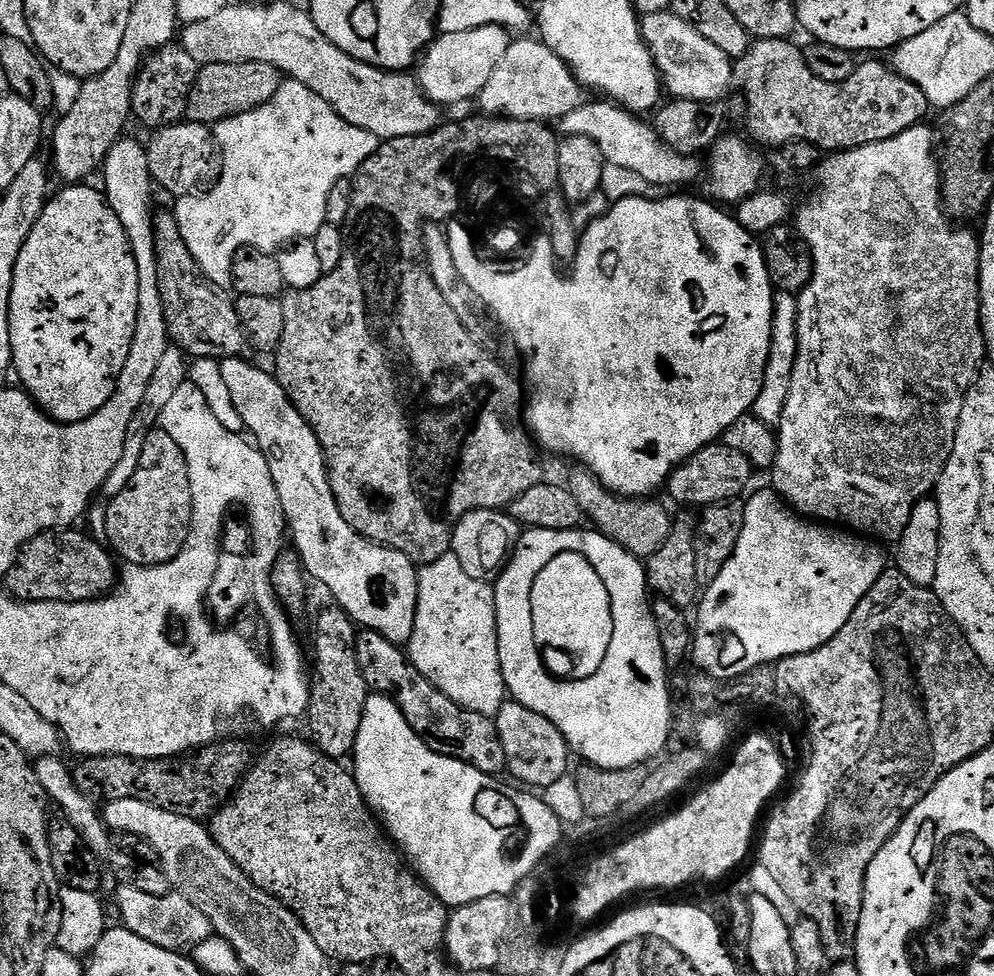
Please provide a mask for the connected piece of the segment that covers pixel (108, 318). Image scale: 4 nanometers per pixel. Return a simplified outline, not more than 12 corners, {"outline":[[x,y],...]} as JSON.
{"outline":[[99,187],[14,266],[14,376],[59,424],[110,402],[138,262]]}

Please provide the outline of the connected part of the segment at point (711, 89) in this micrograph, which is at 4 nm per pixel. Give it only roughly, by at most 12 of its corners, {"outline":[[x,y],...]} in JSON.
{"outline":[[669,10],[640,32],[669,97],[711,104],[734,76],[722,50]]}

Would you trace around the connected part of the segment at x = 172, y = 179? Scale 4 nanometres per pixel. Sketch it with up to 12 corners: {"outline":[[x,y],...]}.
{"outline":[[181,122],[146,140],[150,174],[173,197],[216,183],[209,125]]}

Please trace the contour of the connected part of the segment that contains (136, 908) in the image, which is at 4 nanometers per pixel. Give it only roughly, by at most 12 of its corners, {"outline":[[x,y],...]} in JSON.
{"outline":[[117,889],[123,927],[173,950],[214,935],[185,896]]}

